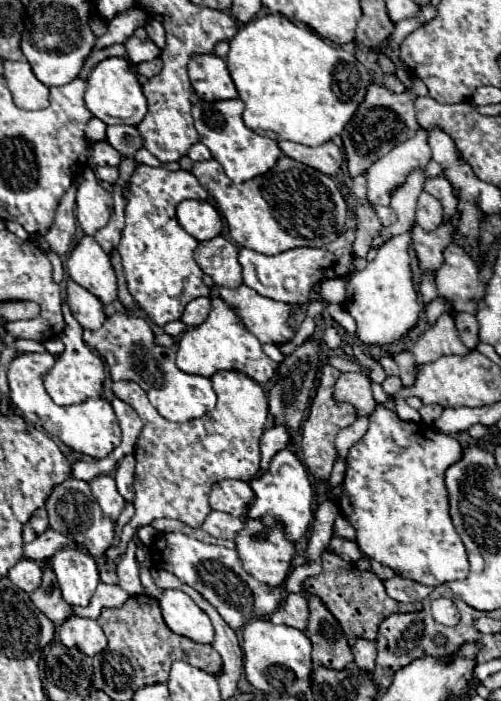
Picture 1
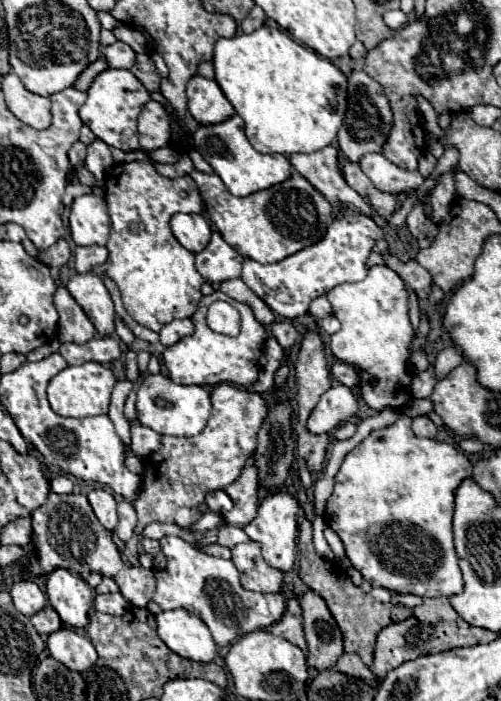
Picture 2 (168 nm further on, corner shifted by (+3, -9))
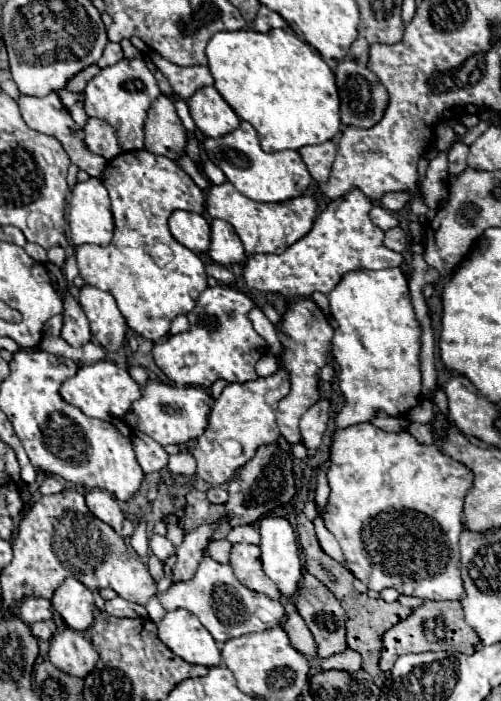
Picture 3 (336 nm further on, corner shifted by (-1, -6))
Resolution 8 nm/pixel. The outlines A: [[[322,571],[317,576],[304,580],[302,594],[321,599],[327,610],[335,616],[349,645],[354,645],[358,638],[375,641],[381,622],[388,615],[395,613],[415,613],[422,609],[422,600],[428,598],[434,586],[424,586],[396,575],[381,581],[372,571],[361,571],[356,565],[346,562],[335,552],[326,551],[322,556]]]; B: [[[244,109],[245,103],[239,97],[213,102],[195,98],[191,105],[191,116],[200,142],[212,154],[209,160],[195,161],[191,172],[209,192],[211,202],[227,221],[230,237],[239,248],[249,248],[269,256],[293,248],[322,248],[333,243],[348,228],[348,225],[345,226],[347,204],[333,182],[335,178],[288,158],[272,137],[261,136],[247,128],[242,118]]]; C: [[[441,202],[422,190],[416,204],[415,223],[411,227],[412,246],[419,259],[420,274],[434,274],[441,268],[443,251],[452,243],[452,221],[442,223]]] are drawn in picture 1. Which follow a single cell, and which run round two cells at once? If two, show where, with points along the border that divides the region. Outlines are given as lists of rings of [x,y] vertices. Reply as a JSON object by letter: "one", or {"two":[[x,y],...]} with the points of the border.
{"A":{"two":[[383,581],[382,584],[385,591],[397,601],[421,601]]},"B":{"two":[[282,155],[263,173],[239,183],[232,181],[224,173],[221,166],[211,157]]},"C":{"two":[[415,223],[425,231],[432,231],[442,223]]}}

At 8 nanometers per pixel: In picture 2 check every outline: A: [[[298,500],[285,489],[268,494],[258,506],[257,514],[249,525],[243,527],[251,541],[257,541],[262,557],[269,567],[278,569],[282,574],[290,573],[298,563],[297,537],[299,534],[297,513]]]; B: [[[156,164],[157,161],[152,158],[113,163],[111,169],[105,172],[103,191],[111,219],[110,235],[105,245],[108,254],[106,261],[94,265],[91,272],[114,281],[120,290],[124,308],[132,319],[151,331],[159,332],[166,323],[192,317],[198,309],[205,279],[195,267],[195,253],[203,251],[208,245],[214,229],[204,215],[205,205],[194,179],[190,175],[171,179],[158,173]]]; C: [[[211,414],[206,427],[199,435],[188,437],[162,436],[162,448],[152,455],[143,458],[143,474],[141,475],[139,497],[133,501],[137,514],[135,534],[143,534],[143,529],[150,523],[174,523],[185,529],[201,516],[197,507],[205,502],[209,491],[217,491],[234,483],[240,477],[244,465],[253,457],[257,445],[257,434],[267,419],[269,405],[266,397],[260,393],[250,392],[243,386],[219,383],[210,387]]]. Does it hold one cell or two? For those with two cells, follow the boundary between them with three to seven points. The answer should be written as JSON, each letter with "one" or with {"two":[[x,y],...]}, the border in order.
{"A":"one","B":{"two":[[203,214],[176,212],[168,221],[173,236],[194,254]]},"C":"one"}

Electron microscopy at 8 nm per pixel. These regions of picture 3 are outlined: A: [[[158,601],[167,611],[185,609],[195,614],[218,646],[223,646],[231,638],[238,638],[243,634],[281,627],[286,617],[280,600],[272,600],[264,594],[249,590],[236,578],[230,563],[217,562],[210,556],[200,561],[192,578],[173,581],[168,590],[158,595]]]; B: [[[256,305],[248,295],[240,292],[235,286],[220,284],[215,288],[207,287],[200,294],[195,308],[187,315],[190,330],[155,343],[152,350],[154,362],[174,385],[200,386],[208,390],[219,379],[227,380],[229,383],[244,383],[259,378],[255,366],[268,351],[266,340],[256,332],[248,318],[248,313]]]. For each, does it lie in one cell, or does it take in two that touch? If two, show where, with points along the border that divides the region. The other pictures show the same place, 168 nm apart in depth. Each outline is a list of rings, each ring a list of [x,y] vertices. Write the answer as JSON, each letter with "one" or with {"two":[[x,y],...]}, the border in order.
{"A":"one","B":"one"}

